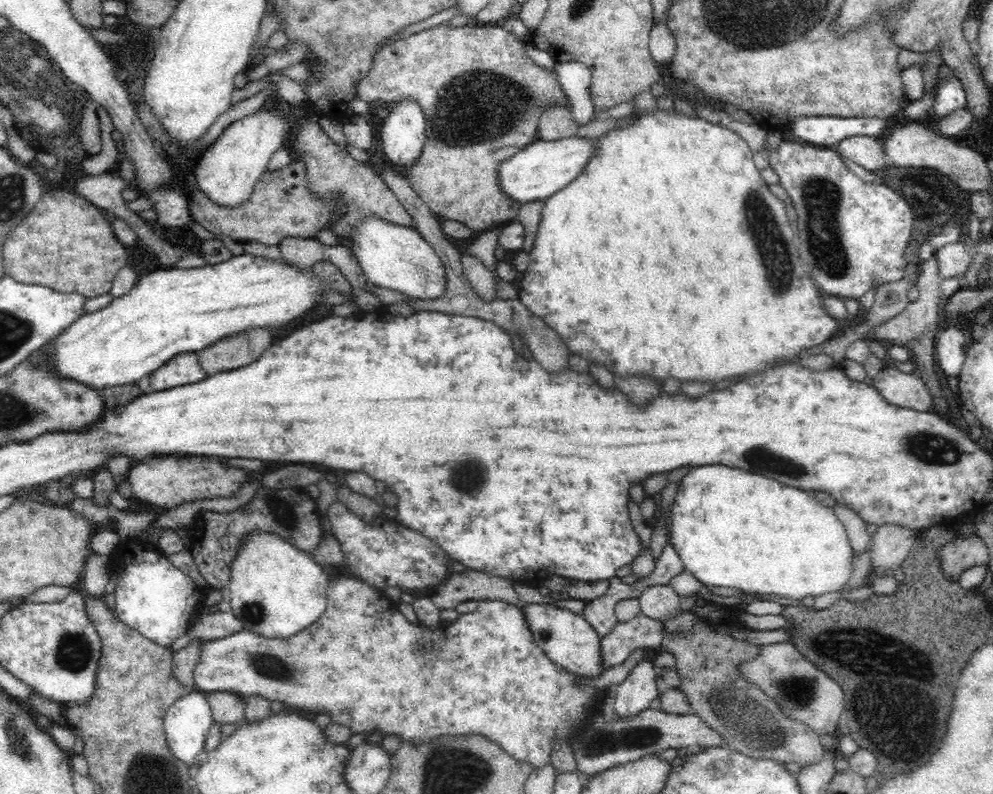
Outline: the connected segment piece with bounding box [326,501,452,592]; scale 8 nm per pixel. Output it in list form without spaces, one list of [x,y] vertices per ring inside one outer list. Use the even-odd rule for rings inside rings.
[[[333,502],[327,510],[331,532],[340,542],[348,568],[366,584],[383,592],[388,586],[399,586],[404,592],[426,590],[438,586],[451,574],[451,558],[429,538],[422,536],[412,527],[398,526],[396,522],[384,524],[364,524],[352,512],[346,510],[344,503]]]

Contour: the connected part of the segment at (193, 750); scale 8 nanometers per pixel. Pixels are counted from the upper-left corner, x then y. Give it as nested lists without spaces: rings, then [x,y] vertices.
[[[192,688],[170,704],[166,710],[166,716],[163,720],[165,737],[167,738],[169,749],[177,758],[182,759],[190,766],[196,766],[196,756],[202,752],[207,732],[212,726],[213,718],[211,717],[211,708],[207,697],[202,691]]]

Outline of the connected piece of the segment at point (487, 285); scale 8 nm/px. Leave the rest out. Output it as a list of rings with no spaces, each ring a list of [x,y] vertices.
[[[461,254],[460,263],[472,291],[478,295],[478,298],[484,303],[499,299],[494,275],[481,260],[472,255]]]

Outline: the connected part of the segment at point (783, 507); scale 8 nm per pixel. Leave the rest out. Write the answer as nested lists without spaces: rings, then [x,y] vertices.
[[[724,463],[696,466],[685,475],[679,484],[671,509],[670,544],[674,545],[676,553],[682,559],[685,569],[694,575],[705,586],[720,586],[720,588],[736,588],[740,594],[773,594],[790,600],[804,600],[806,596],[822,596],[826,592],[841,590],[852,576],[854,551],[847,537],[844,525],[838,520],[830,507],[825,507],[816,499],[812,492],[800,487],[778,482],[777,479],[756,471],[748,471],[742,467],[730,467]]]

